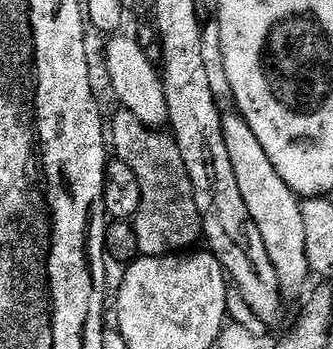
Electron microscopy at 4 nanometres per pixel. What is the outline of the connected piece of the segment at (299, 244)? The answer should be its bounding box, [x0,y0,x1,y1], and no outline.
[221,113,311,296]

